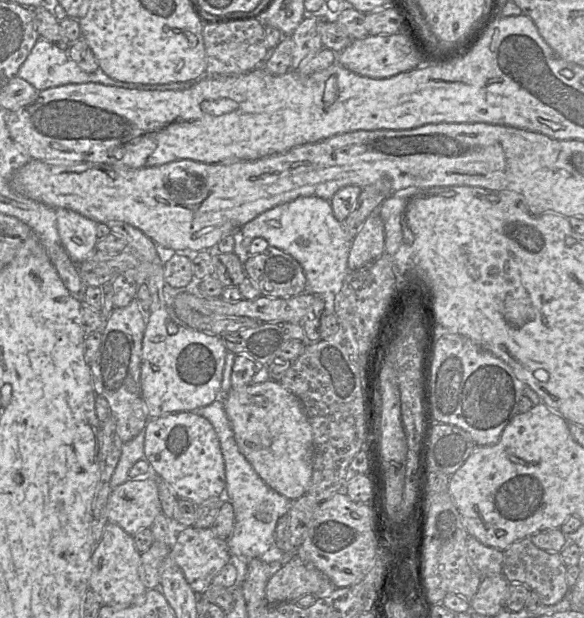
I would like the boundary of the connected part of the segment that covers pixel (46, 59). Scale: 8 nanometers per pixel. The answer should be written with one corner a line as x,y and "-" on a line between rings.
41,38
37,40
27,59
20,67
17,77
30,83
39,92
68,84
98,83
130,90
136,90
140,88
140,85
143,85
114,80
107,76
100,68
94,73
86,73
69,57
67,51
60,50
52,43

